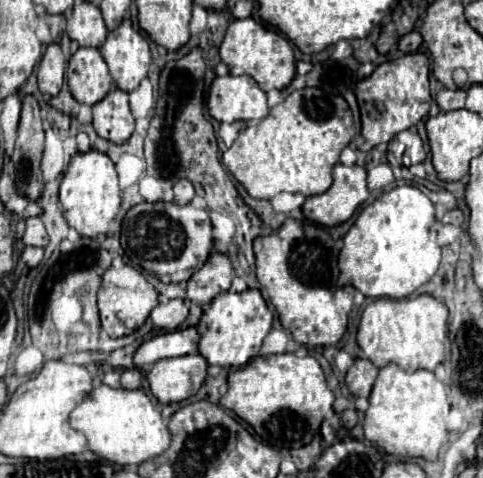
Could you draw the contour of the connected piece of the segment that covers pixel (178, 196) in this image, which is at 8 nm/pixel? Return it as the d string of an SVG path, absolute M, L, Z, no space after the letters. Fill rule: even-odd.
M187 178L179 180L173 190L175 190L175 202L177 202L177 204L187 204L187 202L191 202L193 196L195 196L195 188L193 188L193 184L191 184Z

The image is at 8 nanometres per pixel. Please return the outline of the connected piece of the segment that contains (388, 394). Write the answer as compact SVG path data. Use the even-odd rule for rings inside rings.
M387 364L379 370L375 386L369 396L369 408L365 412L363 430L365 438L375 442L387 454L399 458L423 458L437 460L439 448L447 442L449 430L445 416L449 414L445 384L429 370L405 372L397 364Z

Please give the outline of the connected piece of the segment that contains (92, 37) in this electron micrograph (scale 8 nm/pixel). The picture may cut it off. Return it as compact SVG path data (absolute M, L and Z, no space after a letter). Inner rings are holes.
M81 2L73 8L67 18L67 34L71 40L77 40L79 46L99 48L105 42L107 28L101 20L101 10L93 2Z

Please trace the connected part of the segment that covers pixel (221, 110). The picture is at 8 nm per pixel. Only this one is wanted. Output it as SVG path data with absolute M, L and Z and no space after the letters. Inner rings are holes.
M251 76L215 78L207 94L207 110L219 122L261 120L269 114L267 96Z

